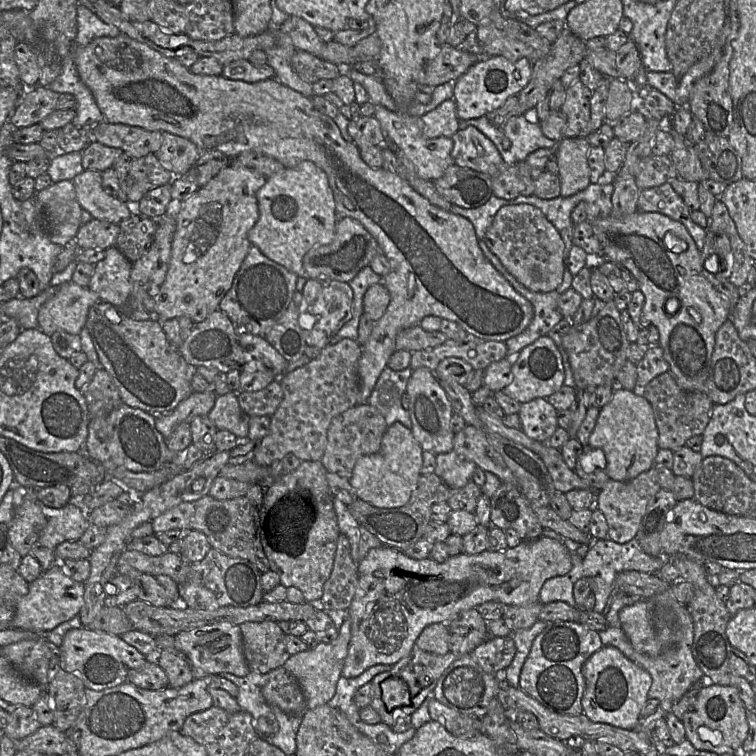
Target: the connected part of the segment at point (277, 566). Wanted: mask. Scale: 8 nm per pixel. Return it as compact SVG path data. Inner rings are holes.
M302 461L295 471L274 479L258 508L260 539L270 570L279 575L286 588L299 589L310 604L319 604L322 598L341 534L327 472L321 461Z

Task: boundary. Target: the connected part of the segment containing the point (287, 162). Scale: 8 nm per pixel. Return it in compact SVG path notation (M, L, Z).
M123 33L116 37L104 36L95 38L86 46L73 47L73 58L81 81L92 92L106 122L136 126L148 131L168 132L187 138L197 146L200 151L200 155L202 152L219 151L228 158L234 158L244 152L256 151L275 158L282 163L285 168L293 168L302 161L311 161L326 173L329 185L333 191L336 213L343 215L344 217L353 218L360 222L377 241L382 253L387 257L390 263L390 272L382 278L382 284L387 288L390 294L389 305L384 315L378 321L374 322L373 329L368 340L361 346L361 356L358 362L360 393L357 404L367 403L381 372L387 367L389 358L394 352L396 352L395 343L398 333L404 329L420 325L421 320L426 316L436 316L441 319L453 321L460 325L466 332L477 338L499 342L505 342L506 340L519 335L531 323L534 316L532 304L520 295L486 258L478 246L478 238L473 224L463 216L453 214L451 211L446 211L432 205L428 199L416 192L407 180L402 179L387 170L373 169L368 166L361 158L360 149L357 145L353 142L346 141L342 137L337 124L332 118L321 113L314 107L312 98L304 96L298 91L278 82L274 78L256 83L247 83L241 80L231 80L222 75L210 76L193 74L189 69L180 64L176 58L166 57L146 44L138 42Z

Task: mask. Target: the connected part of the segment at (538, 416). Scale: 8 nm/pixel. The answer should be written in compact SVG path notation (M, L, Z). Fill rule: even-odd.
M545 398L522 403L518 415L522 431L531 439L548 444L558 427L558 411Z

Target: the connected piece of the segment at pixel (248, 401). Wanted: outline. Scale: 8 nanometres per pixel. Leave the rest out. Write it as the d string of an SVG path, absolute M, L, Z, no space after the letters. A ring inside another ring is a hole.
M279 379L272 381L267 387L255 392L238 392L237 400L240 408L250 416L272 416L283 399L283 391Z

